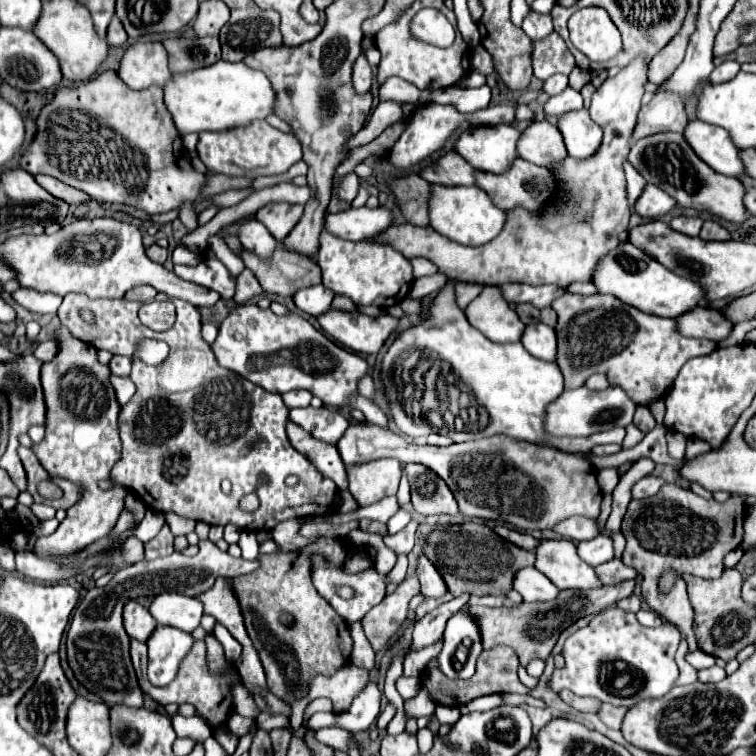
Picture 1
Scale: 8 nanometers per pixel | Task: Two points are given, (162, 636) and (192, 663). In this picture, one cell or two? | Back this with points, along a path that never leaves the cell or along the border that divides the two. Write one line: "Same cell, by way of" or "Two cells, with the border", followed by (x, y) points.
Two cells, with the border (146, 643), (149, 649), (149, 681), (153, 685), (162, 687), (167, 686), (177, 676), (180, 664), (186, 657), (186, 654), (192, 649), (194, 640)

